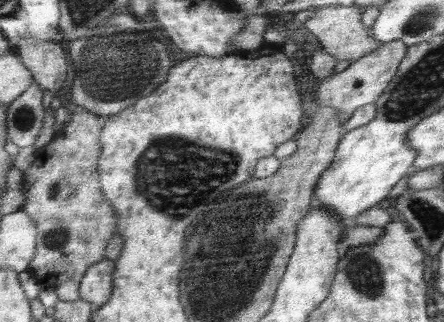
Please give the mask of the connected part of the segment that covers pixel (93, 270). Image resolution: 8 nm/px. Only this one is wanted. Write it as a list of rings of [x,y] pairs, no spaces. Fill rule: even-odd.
[[[105,259],[93,264],[79,280],[79,297],[93,305],[105,305],[112,297],[115,261]]]

